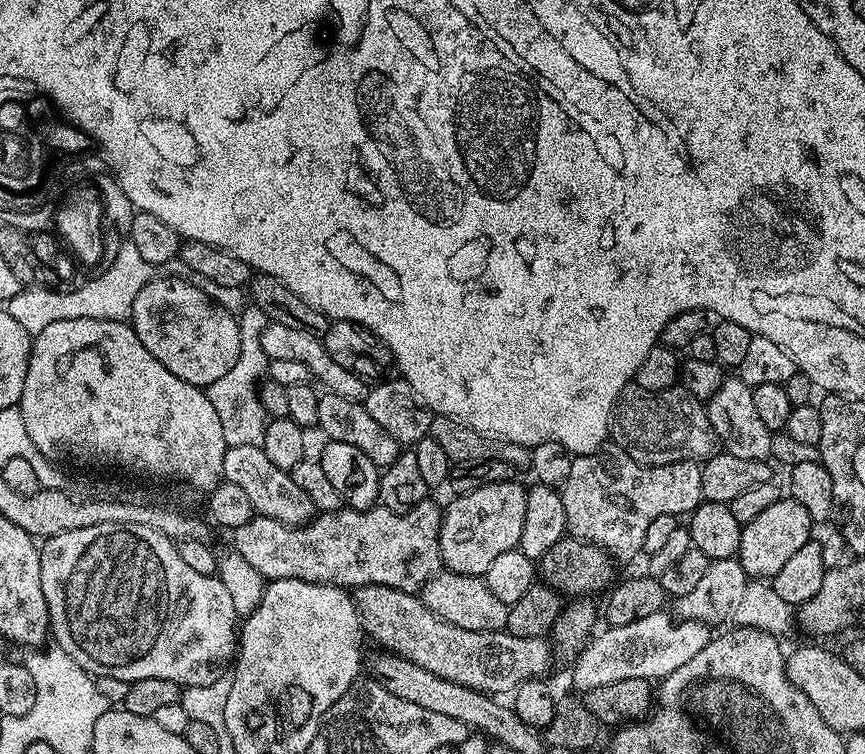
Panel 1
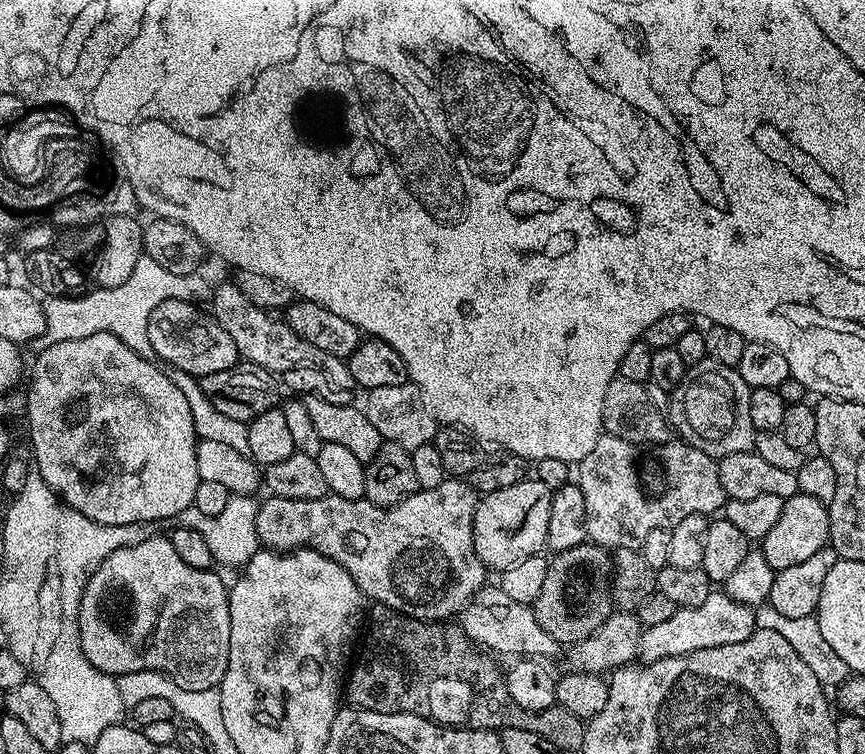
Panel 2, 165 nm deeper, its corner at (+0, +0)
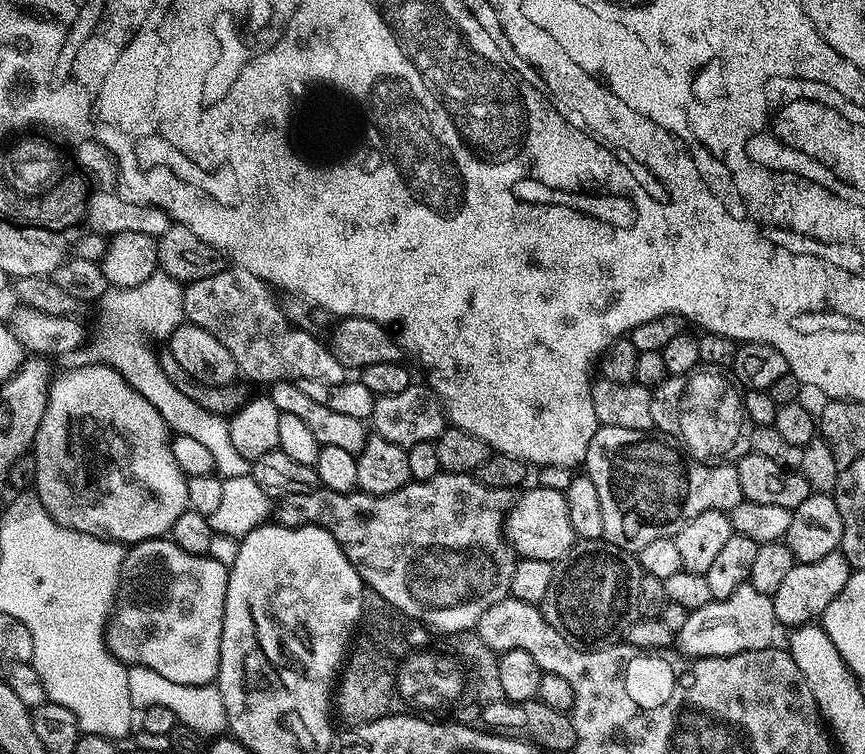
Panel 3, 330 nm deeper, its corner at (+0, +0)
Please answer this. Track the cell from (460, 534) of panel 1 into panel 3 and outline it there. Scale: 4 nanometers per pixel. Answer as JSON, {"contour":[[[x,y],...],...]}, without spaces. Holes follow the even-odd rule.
{"contour":[[[532,486],[521,500],[519,497],[515,501],[506,518],[506,534],[511,547],[523,558],[542,558],[560,562],[578,544],[578,535],[570,520],[567,495],[558,490],[546,490],[539,486]]]}

